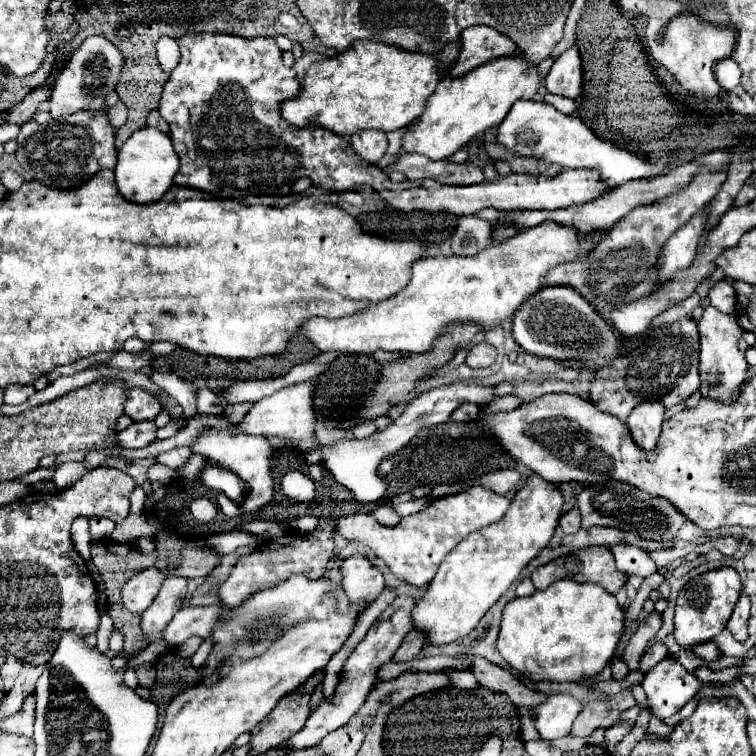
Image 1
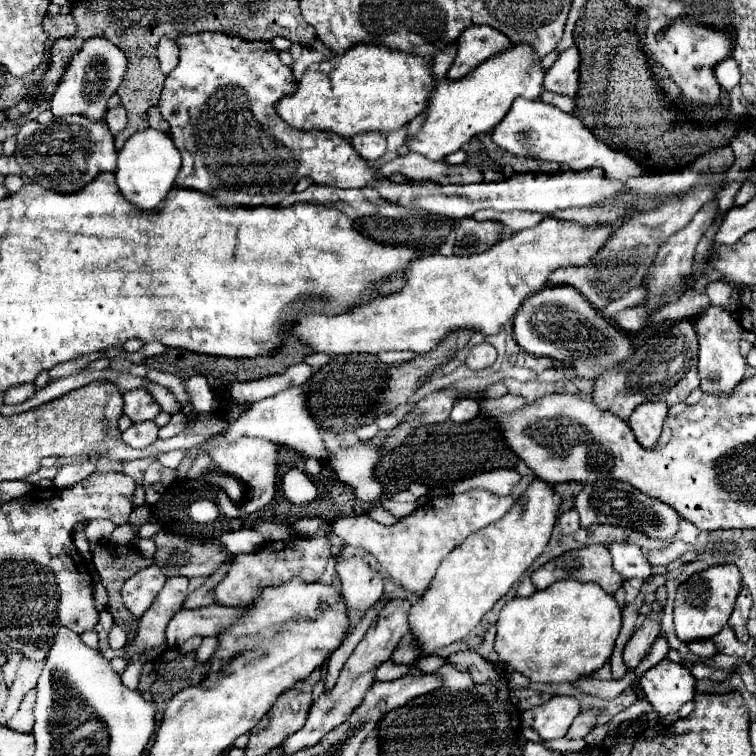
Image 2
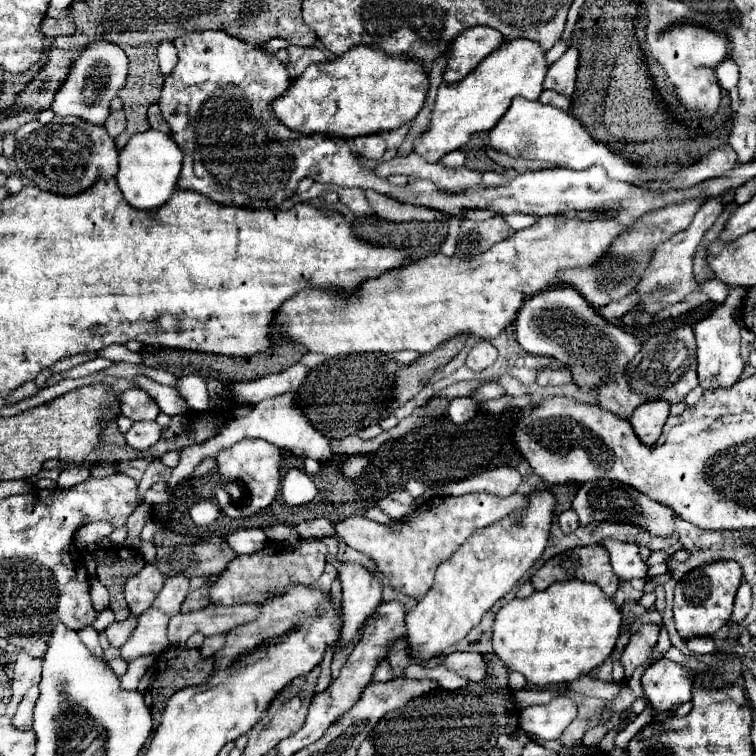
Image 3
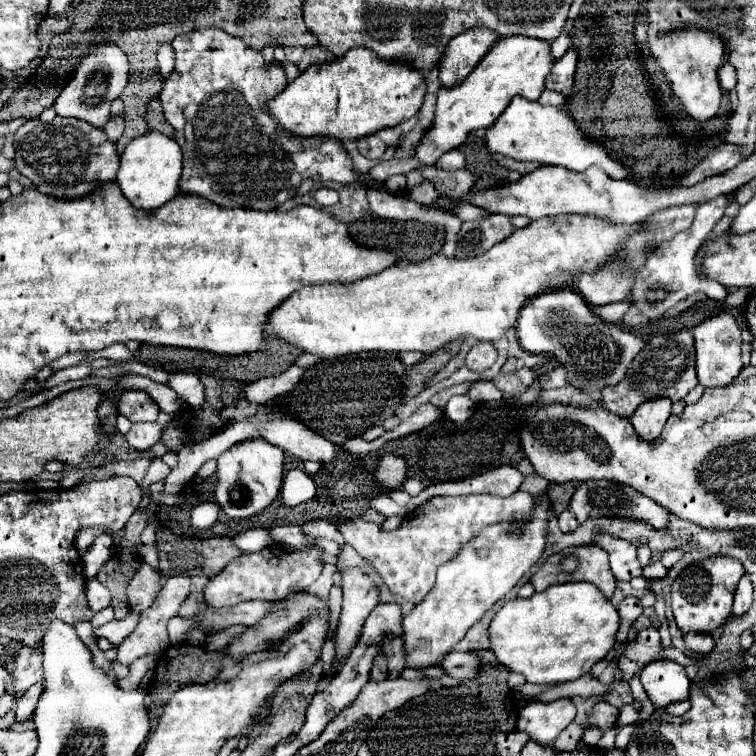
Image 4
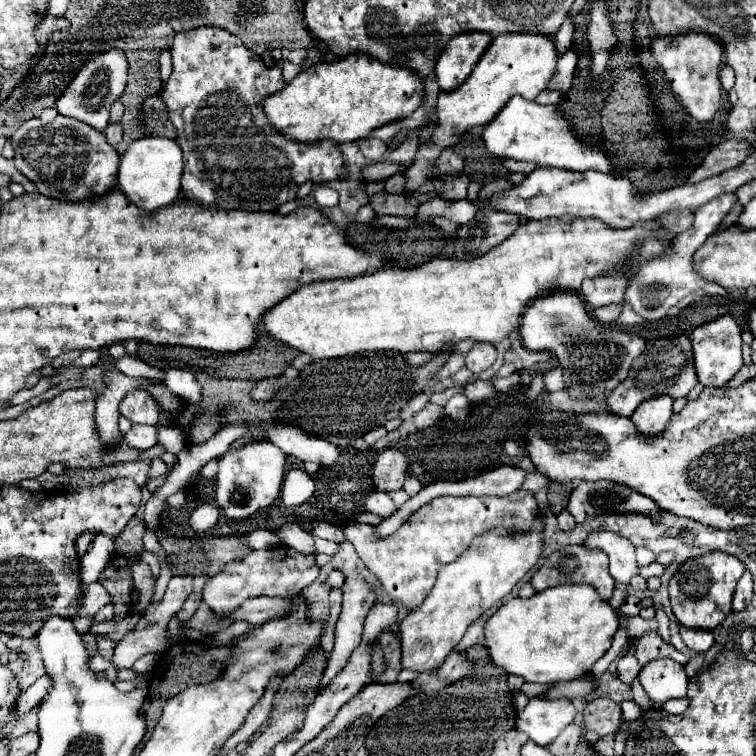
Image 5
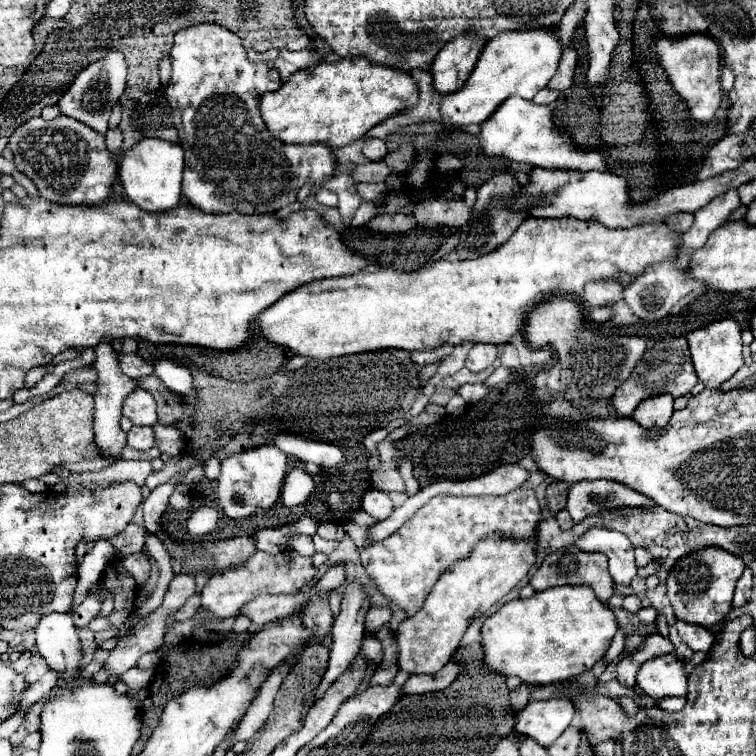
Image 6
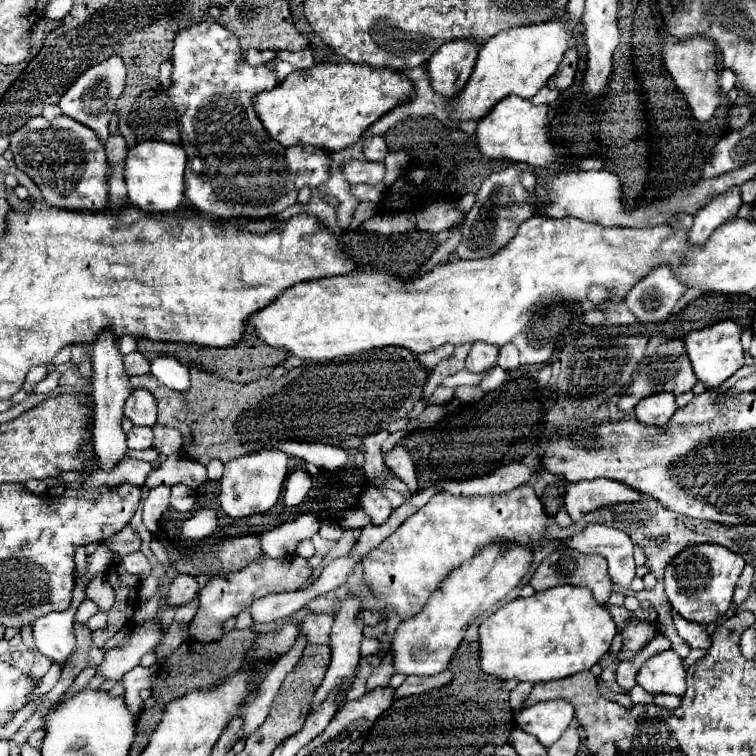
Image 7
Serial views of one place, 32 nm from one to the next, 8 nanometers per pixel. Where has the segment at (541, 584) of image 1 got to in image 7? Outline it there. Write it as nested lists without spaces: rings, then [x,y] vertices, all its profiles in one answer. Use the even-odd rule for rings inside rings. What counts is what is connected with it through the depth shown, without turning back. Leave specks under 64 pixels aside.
[[[560,548],[556,552],[552,552],[550,556],[546,556],[542,560],[542,564],[536,568],[532,580],[530,580],[534,590],[548,590],[560,584],[572,584],[572,586],[586,586],[594,592],[594,598],[600,604],[606,604],[610,594],[612,594],[612,580],[608,576],[608,566],[606,566],[606,558],[600,554],[580,554],[578,550],[572,548]]]

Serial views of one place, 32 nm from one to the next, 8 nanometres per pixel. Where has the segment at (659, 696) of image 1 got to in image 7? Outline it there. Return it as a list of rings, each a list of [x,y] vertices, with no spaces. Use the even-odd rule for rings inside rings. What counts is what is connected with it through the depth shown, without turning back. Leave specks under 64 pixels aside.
[[[666,650],[646,660],[636,680],[648,694],[682,696],[686,692],[686,670],[674,650]]]

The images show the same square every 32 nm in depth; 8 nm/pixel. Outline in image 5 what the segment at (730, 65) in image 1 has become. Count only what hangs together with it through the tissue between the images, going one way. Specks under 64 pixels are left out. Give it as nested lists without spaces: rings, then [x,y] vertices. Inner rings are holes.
[[[724,65],[720,69],[719,78],[723,90],[729,91],[734,86],[734,70],[729,65]]]

